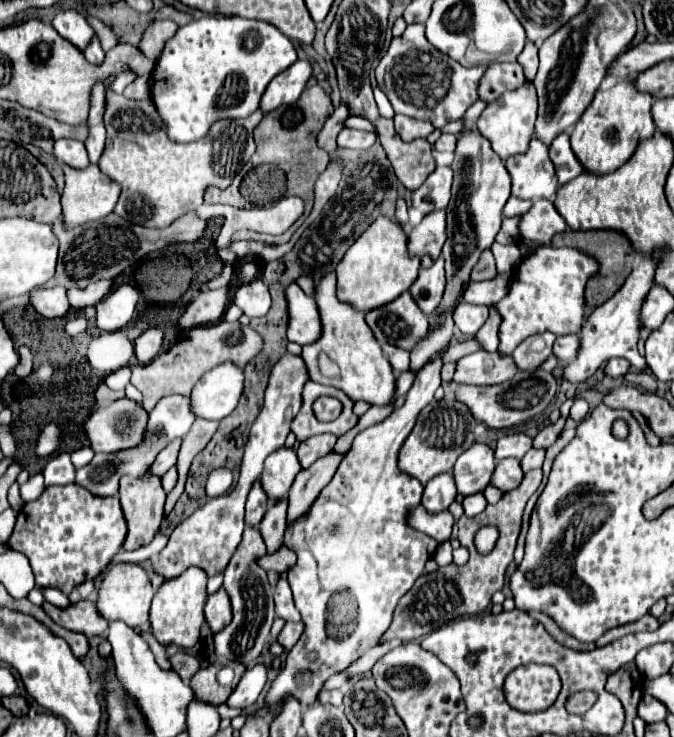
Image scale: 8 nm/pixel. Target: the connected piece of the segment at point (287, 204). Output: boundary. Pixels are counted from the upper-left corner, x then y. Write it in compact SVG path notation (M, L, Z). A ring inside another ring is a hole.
M285 197L285 199L277 201L277 203L273 203L271 207L249 209L249 211L241 211L241 209L229 207L229 205L202 204L201 207L197 207L197 211L199 211L199 213L201 213L201 211L207 211L207 213L201 213L201 215L207 217L207 219L211 219L211 217L225 217L225 223L223 223L223 227L221 227L221 233L219 233L219 237L217 237L217 241L221 241L223 245L221 245L221 243L215 243L215 245L217 245L217 249L227 247L227 249L233 251L237 257L243 257L243 251L239 249L241 243L239 243L239 241L231 241L235 229L249 229L249 231L257 231L257 233L281 235L281 233L285 233L285 231L303 215L303 201L297 199L297 197ZM231 225L233 225L233 229L231 229Z

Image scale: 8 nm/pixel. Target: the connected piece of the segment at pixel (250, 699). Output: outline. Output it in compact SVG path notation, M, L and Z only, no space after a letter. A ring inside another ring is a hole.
M255 665L253 669L249 669L243 675L243 679L239 681L239 685L235 687L235 691L229 695L227 707L239 707L239 709L251 707L257 701L263 685L267 681L267 671L269 671L269 667L265 667L265 665Z

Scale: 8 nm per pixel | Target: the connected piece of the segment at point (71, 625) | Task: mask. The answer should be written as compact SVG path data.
M83 599L79 603L69 603L69 607L61 609L51 605L49 601L45 601L43 611L47 611L47 615L61 627L69 629L69 631L79 631L85 633L87 637L97 637L101 633L107 631L107 619L103 619L99 615L99 609L95 607L95 601L91 599Z

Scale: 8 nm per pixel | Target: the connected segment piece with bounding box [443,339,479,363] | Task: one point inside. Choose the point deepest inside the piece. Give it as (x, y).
(454, 350)

